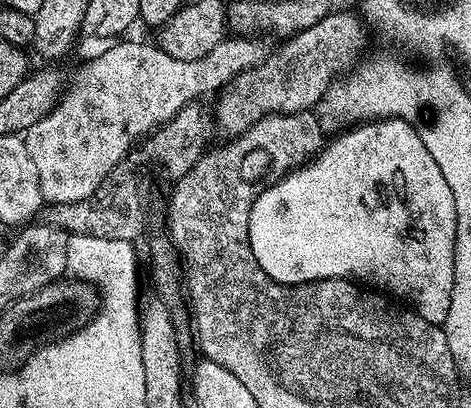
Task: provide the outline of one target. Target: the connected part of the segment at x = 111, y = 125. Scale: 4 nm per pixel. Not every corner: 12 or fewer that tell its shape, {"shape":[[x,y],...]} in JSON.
{"shape":[[261,37],[178,61],[117,41],[23,133],[46,204],[258,67]]}

